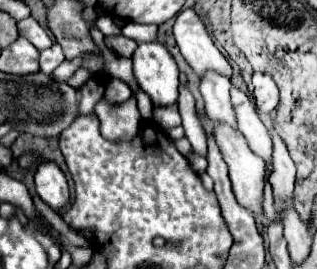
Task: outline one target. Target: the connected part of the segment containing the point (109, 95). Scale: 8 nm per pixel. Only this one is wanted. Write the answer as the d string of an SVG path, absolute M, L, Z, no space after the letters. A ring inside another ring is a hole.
M111 78L107 82L107 88L105 88L105 100L111 104L111 106L119 106L121 102L129 100L129 86L125 82L121 82L119 78Z

